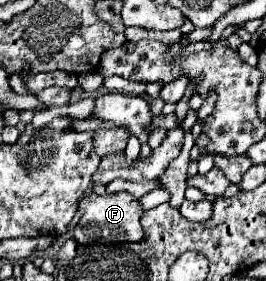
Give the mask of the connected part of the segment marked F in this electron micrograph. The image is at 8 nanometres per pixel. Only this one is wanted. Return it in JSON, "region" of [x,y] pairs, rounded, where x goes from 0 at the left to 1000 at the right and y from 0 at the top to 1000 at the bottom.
{"region":[[[338,683],[301,712],[301,754],[308,776],[278,819],[278,847],[301,868],[398,868],[398,861],[526,861],[541,854],[541,811],[526,797],[526,769],[541,740],[526,733],[526,712],[474,690],[353,690]]]}

